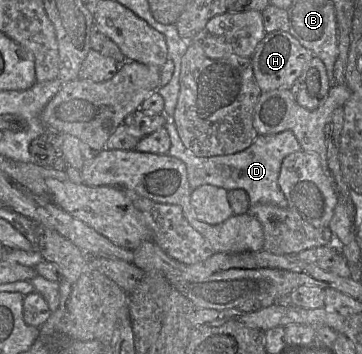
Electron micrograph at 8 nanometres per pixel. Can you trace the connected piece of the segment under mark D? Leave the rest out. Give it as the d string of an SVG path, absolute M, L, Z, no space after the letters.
M167 118L164 127L171 141L168 154L181 160L186 165L192 190L201 185L214 185L227 191L242 189L247 192L251 206L272 204L285 209L289 208L287 200L279 187L278 178L285 157L302 150L291 130L270 135L258 135L248 148L235 154L197 157L183 145L172 118Z

